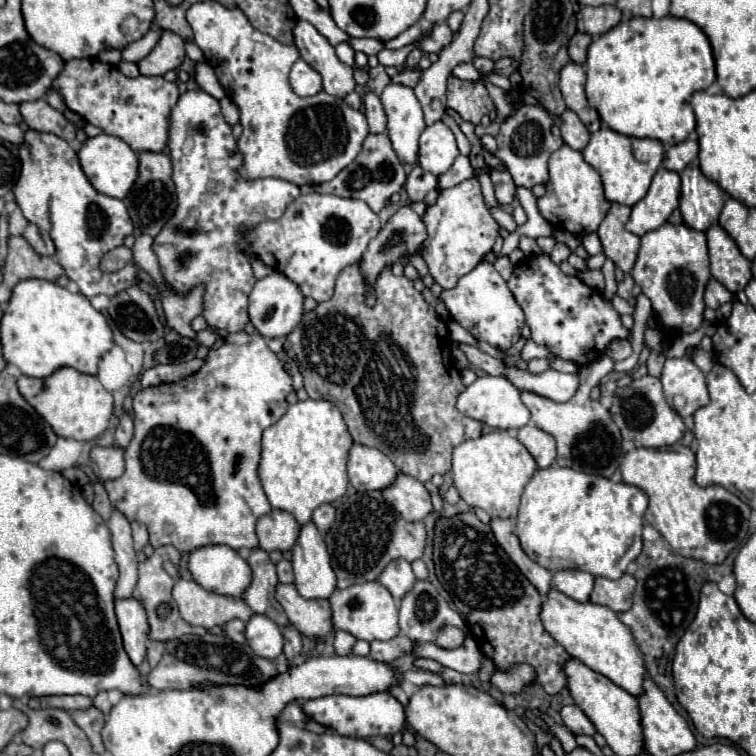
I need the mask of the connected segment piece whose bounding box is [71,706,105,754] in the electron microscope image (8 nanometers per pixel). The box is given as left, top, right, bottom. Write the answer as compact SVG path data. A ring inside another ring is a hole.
M91 706L91 708L87 708L87 710L73 710L73 712L71 712L71 718L75 720L75 724L77 724L81 730L85 730L85 734L89 736L95 752L101 754L101 752L103 752L101 728L103 728L103 724L105 724L105 714L103 714L99 708Z

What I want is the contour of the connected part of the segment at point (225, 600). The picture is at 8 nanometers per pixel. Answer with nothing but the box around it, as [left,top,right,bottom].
[173,578,253,630]

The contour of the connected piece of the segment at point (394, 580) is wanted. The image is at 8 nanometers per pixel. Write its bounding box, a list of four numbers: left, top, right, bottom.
[379,558,415,600]

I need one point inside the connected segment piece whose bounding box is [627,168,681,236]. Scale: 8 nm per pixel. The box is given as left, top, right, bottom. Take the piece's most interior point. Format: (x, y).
(663, 197)

